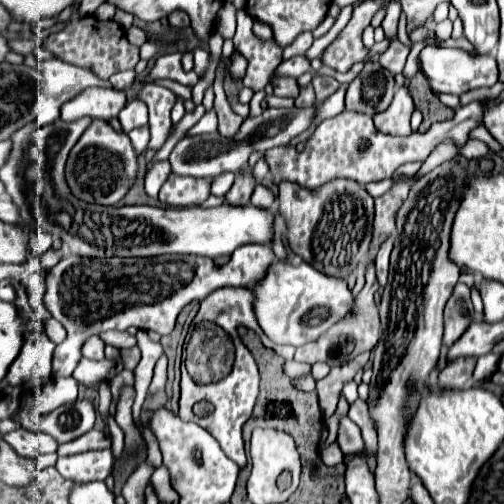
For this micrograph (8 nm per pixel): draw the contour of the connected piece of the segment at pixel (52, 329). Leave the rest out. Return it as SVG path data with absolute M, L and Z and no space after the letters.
M50 318L50 320L44 322L42 326L44 326L44 332L48 334L48 338L50 338L54 344L60 344L60 342L66 338L66 328L64 328L58 320Z

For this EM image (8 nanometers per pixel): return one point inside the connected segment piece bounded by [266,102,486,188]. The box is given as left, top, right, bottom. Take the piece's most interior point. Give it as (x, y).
(347, 146)

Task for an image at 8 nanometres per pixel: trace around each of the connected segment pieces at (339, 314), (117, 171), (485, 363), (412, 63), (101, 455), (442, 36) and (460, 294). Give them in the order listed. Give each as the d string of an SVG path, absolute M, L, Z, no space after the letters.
M284 262L272 264L266 280L262 280L262 284L252 292L256 296L254 310L264 334L274 344L290 346L302 346L318 340L328 328L352 314L356 302L356 296L344 278L324 276L306 262L300 266L290 266Z
M94 120L70 150L66 162L66 182L76 198L90 204L114 206L134 186L138 176L138 156L126 134L116 132L106 120Z
M484 354L478 358L476 362L476 368L474 368L474 374L472 374L472 380L474 382L484 382L488 380L498 368L498 356L496 354Z
M417 42L413 44L403 70L404 76L406 76L406 84L408 84L408 82L410 82L410 78L412 78L412 76L414 76L419 71L417 57L419 52L426 45L426 42Z
M94 450L82 452L66 458L58 458L56 468L58 472L74 482L94 482L104 480L114 466L110 450Z
M446 19L438 23L434 28L434 32L440 42L449 39L452 34L452 21Z
M456 284L444 310L444 344L454 344L468 324L474 320L474 308L470 302L470 288L466 284Z

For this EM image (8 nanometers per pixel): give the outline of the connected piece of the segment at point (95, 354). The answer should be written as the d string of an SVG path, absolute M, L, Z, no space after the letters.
M92 336L86 340L82 354L90 360L104 360L104 342L98 336Z

